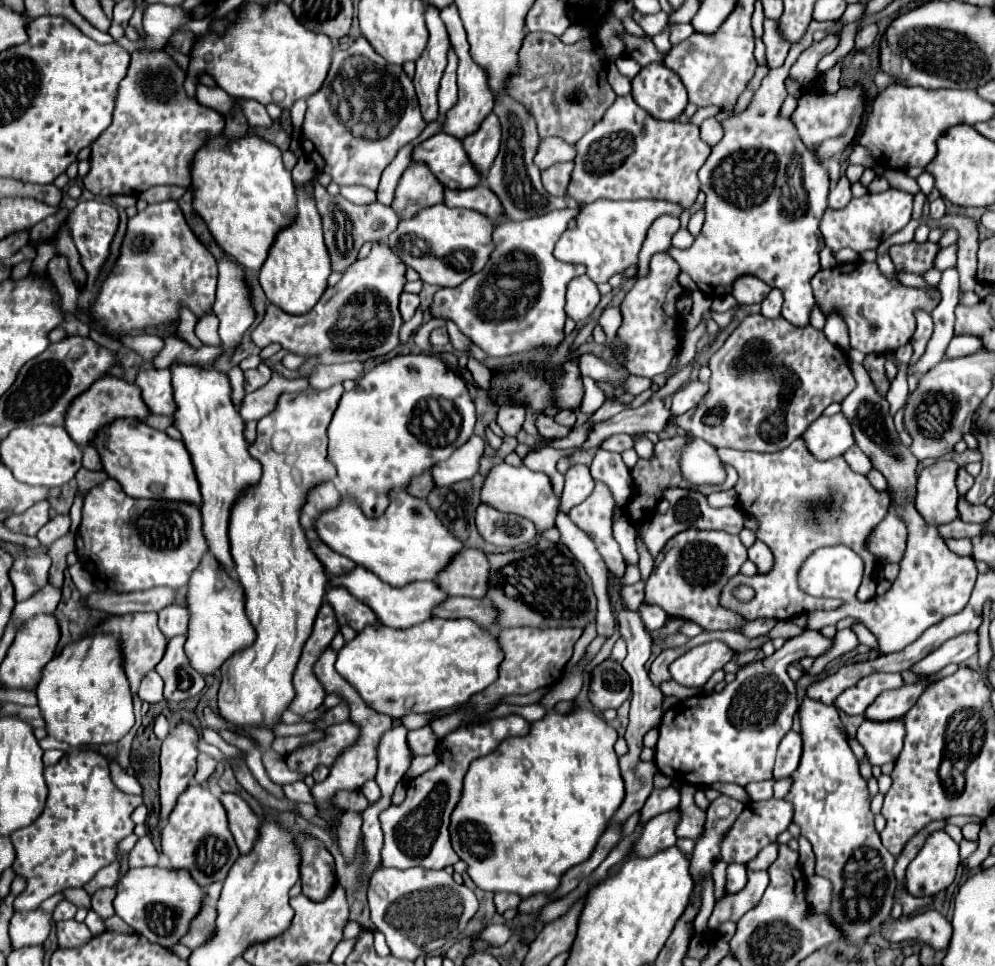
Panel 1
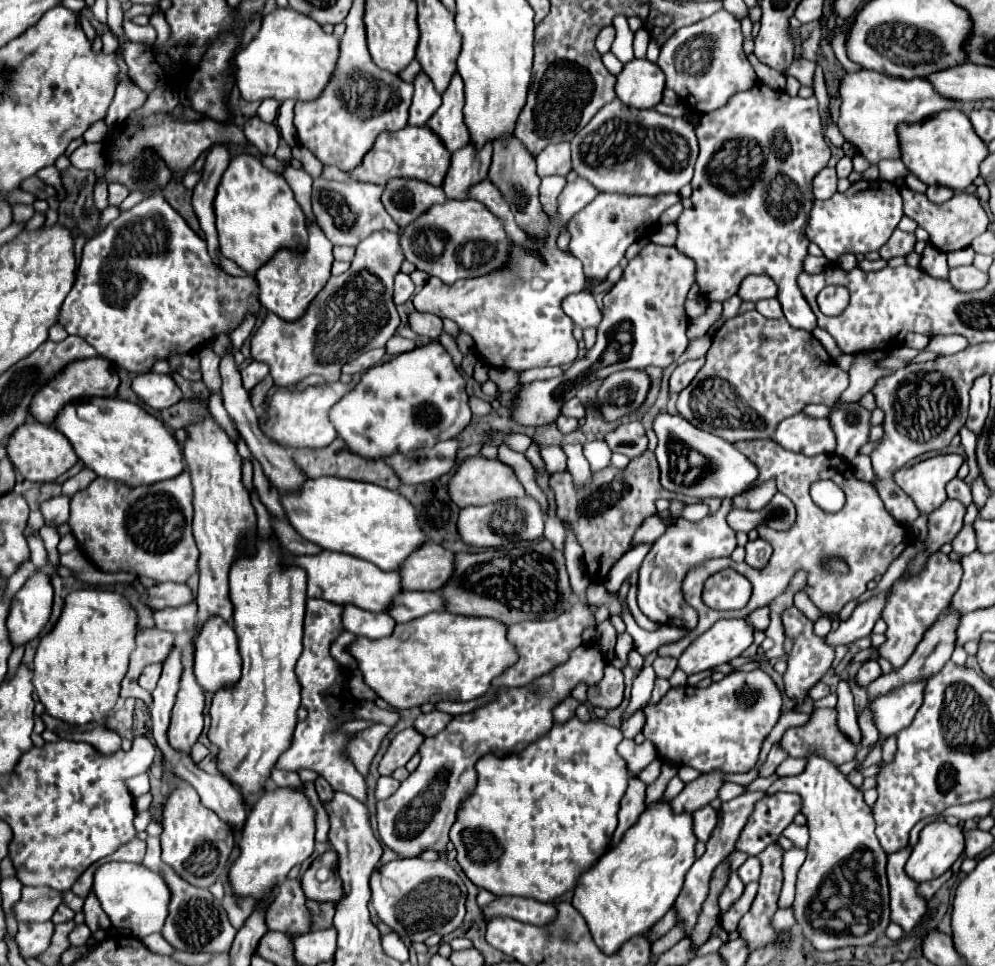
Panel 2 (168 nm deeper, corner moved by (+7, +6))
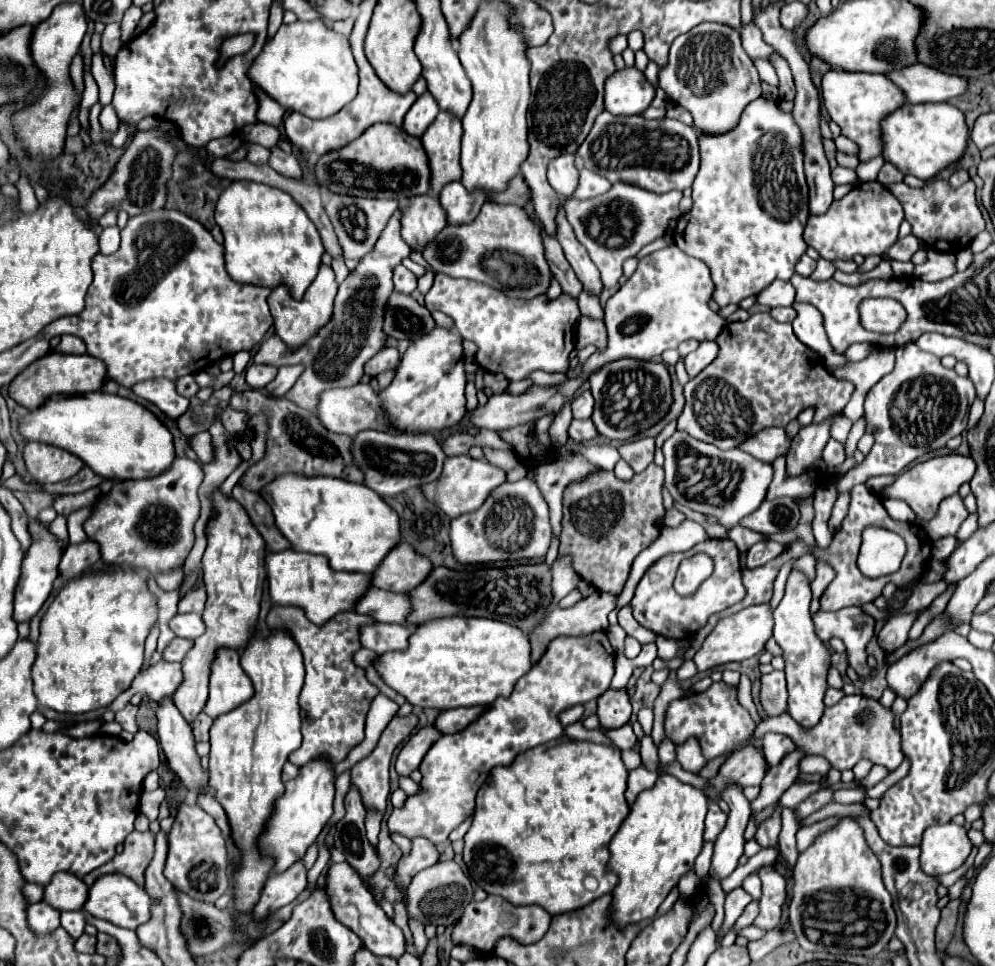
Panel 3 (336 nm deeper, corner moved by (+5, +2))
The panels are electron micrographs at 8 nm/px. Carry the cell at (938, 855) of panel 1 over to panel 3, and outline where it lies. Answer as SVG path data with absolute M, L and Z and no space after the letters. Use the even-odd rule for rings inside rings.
M953 822L929 826L921 842L921 870L929 876L947 874L965 862L971 848L963 826Z

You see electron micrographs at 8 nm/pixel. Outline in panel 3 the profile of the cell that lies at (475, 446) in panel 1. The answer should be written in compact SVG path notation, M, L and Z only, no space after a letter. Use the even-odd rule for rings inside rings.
M363 430L353 438L355 462L365 472L365 486L385 496L401 494L413 486L435 482L447 460L441 444L435 436L393 436L377 430Z

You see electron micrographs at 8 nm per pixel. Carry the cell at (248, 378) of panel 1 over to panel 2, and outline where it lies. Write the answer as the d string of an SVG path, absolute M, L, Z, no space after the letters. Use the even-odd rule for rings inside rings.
M251 362L241 370L243 376L243 388L251 392L257 382L261 382L269 374L269 366L265 362Z

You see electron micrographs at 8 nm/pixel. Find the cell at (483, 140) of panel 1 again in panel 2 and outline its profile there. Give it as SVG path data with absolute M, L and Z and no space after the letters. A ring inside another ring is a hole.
M471 144L451 156L449 172L443 180L443 192L449 200L467 200L469 188L487 178L491 166L491 146L475 150Z

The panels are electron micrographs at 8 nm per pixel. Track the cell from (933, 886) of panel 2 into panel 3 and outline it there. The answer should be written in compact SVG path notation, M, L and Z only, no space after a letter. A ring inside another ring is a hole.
M973 847L970 855L966 859L965 863L961 865L961 867L957 868L956 870L948 874L941 875L939 876L939 878L937 878L937 880L939 880L939 884L943 884L943 886L947 886L947 888L949 888L951 884L955 884L973 866L977 852L978 852L978 848Z

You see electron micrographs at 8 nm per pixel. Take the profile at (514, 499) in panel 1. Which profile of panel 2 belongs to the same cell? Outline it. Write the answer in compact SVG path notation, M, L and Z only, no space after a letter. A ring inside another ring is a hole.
M469 456L461 462L461 466L455 470L455 474L451 476L451 480L447 482L447 492L449 498L459 506L459 508L467 508L467 506L485 506L491 502L499 502L505 498L519 498L525 496L523 486L517 482L513 470L503 464L501 460L489 460L485 456Z

